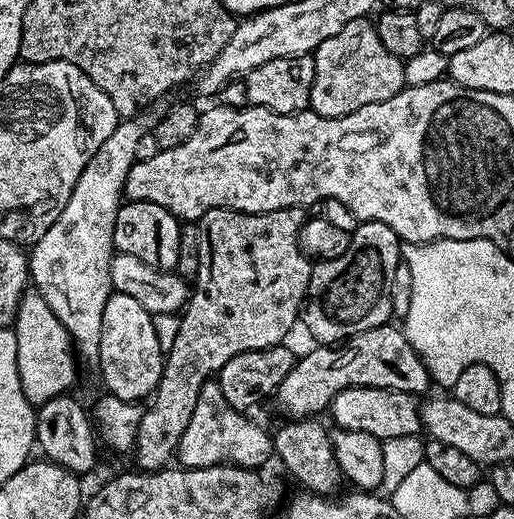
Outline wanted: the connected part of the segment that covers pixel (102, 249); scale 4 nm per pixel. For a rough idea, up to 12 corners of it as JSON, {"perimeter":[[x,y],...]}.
{"perimeter":[[159,112],[123,118],[29,248],[30,283],[97,368],[116,213]]}

